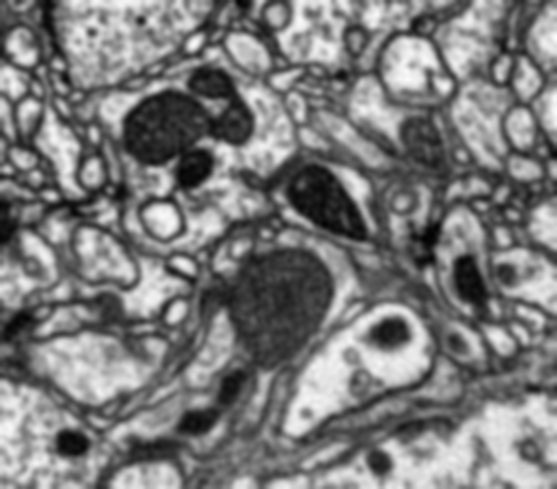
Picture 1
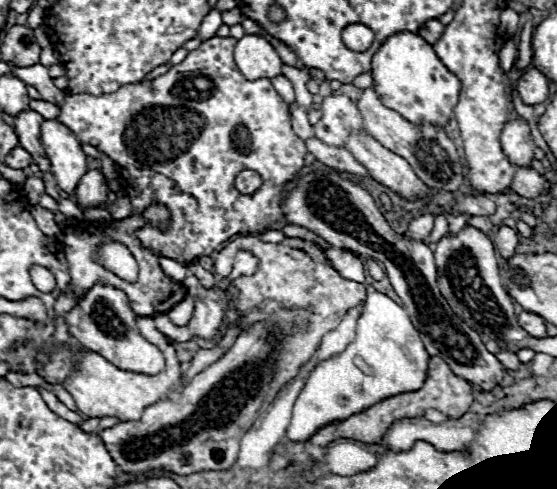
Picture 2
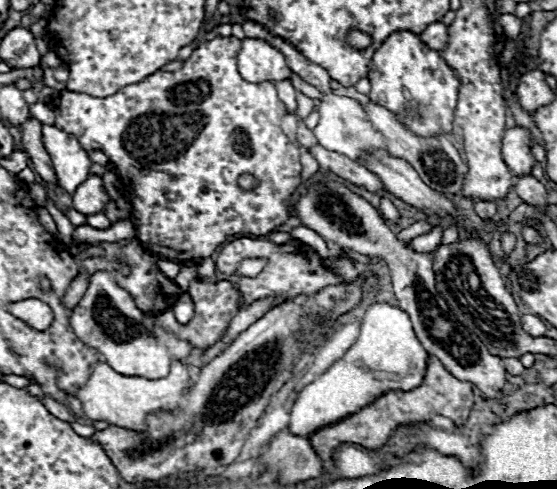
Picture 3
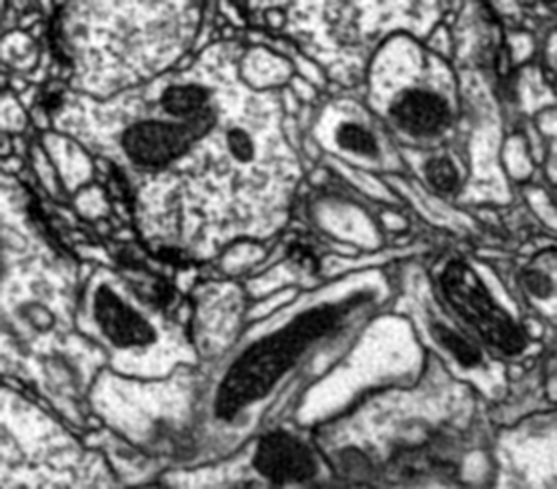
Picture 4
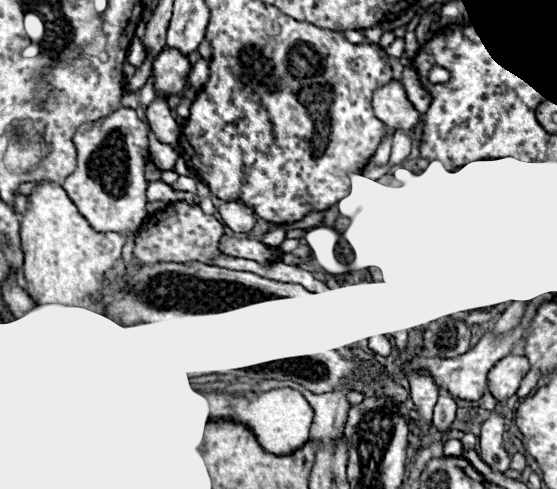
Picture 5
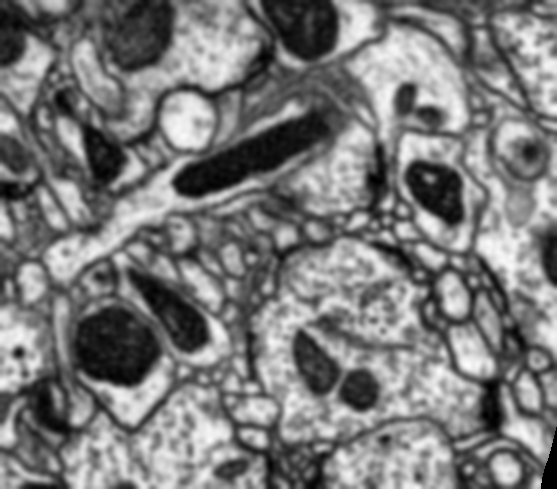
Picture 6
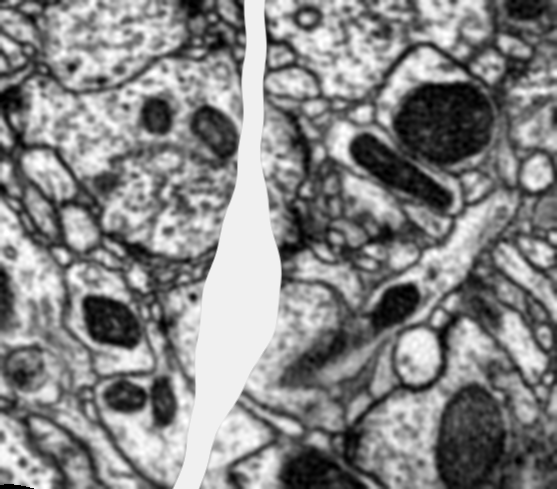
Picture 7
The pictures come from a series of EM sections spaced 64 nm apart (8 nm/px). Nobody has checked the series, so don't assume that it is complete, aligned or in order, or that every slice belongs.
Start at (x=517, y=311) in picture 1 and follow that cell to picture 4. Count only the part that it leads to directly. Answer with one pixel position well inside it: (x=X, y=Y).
(x=534, y=327)

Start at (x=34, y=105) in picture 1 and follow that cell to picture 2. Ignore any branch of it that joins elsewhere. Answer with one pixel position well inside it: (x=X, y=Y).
(x=28, y=124)

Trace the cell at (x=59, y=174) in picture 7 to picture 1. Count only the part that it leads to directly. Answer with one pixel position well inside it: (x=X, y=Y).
(x=55, y=139)

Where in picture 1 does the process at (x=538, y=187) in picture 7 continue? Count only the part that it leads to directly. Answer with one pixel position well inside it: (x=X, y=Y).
(x=521, y=127)

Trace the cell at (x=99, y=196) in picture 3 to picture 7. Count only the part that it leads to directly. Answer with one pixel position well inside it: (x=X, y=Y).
(x=82, y=232)

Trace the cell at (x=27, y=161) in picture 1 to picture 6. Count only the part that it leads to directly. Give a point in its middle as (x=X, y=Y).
(x=537, y=360)

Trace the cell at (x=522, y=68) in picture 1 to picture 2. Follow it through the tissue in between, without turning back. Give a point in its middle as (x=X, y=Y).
(x=533, y=86)

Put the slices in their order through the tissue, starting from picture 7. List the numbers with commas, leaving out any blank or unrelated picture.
7, 6, 5, 4, 3, 2, 1

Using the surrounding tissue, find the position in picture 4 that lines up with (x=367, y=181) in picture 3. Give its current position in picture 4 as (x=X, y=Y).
(x=367, y=181)

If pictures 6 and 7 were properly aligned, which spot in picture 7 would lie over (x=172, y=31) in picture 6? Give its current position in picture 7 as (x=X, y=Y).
(x=443, y=442)

